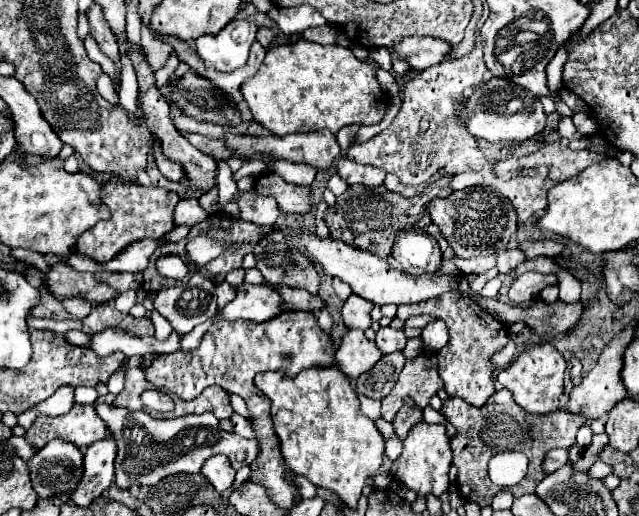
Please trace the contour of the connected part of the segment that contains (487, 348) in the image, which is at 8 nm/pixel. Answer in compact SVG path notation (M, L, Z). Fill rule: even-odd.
M446 292L444 296L418 302L418 304L402 304L398 306L398 318L408 320L408 316L420 316L430 314L436 318L442 318L450 330L450 344L438 350L438 374L444 380L444 390L448 396L458 396L466 400L472 406L484 406L488 398L496 392L494 386L494 372L496 366L492 364L492 354L502 350L508 344L508 330L506 326L494 318L492 314L484 312L476 302L470 298L458 294L458 292Z

